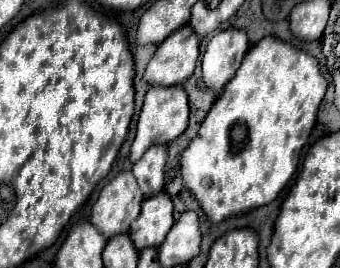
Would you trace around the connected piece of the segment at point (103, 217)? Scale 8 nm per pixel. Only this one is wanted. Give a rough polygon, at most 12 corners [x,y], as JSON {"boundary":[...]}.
{"boundary":[[118,173],[92,205],[90,223],[110,239],[126,233],[144,195]]}

